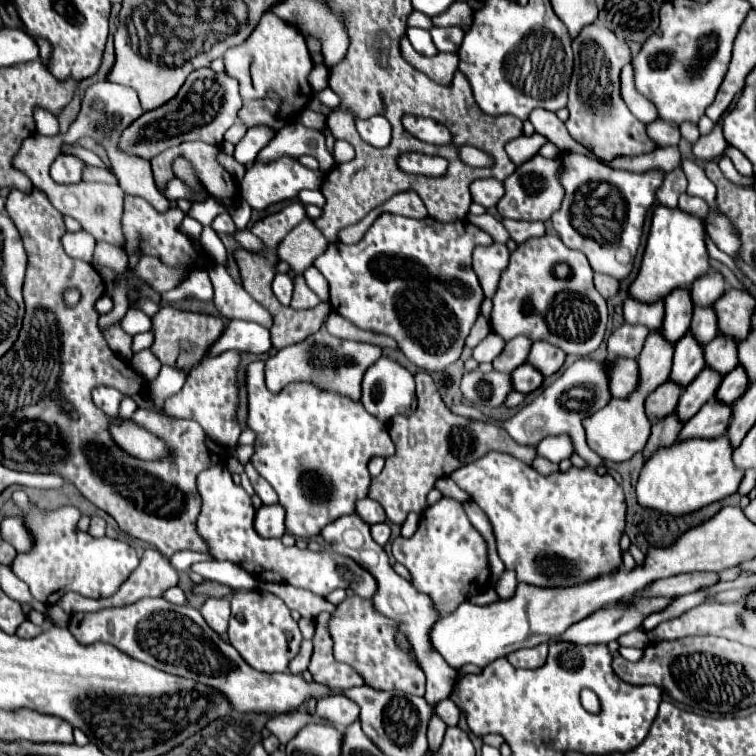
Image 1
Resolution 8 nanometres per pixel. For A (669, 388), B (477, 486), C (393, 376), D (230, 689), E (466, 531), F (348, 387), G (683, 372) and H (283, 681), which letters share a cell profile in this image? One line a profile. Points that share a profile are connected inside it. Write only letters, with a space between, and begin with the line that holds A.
A
B
C
D H
E
F
G

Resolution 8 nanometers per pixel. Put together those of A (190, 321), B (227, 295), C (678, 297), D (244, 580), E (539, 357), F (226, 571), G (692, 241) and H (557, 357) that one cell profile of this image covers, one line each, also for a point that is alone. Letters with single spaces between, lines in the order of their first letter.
A
B
C
D F
E H
G

